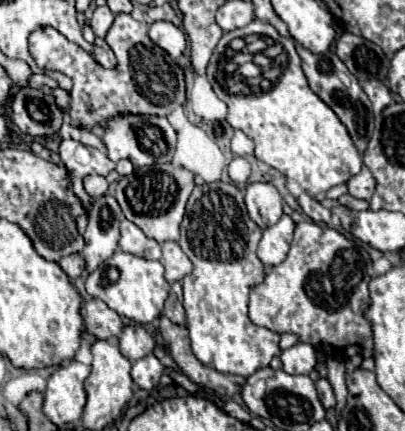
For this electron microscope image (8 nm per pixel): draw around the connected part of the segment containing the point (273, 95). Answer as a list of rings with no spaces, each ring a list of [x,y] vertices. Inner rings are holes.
[[[254,19],[250,25],[242,29],[234,29],[223,35],[208,67],[206,69],[208,80],[217,96],[228,105],[228,123],[234,129],[242,129],[250,139],[256,143],[256,159],[264,161],[266,165],[274,167],[282,175],[296,179],[302,189],[306,189],[310,195],[326,193],[330,187],[346,183],[350,177],[360,173],[362,169],[362,157],[358,149],[354,147],[344,123],[336,117],[336,113],[308,87],[308,81],[300,67],[300,57],[296,53],[294,41],[284,39],[272,25],[266,25],[258,19]],[[250,33],[272,37],[274,41],[280,41],[284,51],[290,57],[290,67],[280,75],[276,85],[272,89],[262,91],[258,95],[230,94],[216,81],[219,62],[222,59],[230,41],[236,38],[244,38]]]

